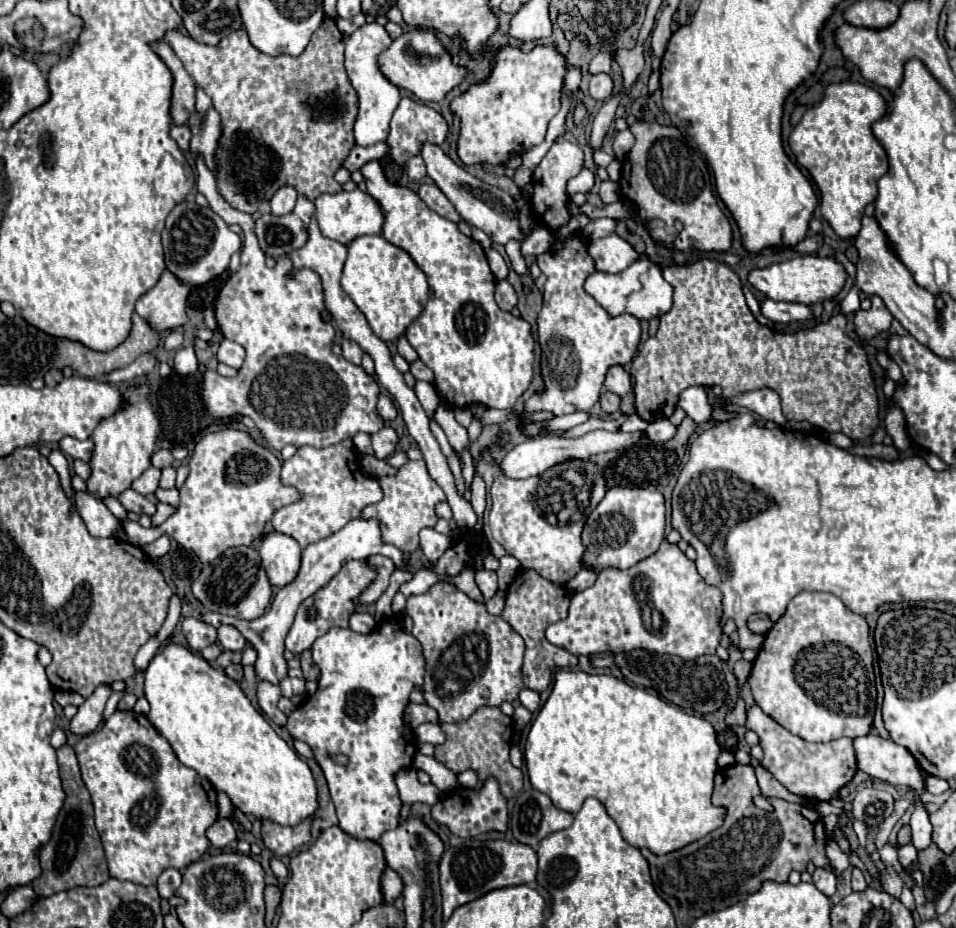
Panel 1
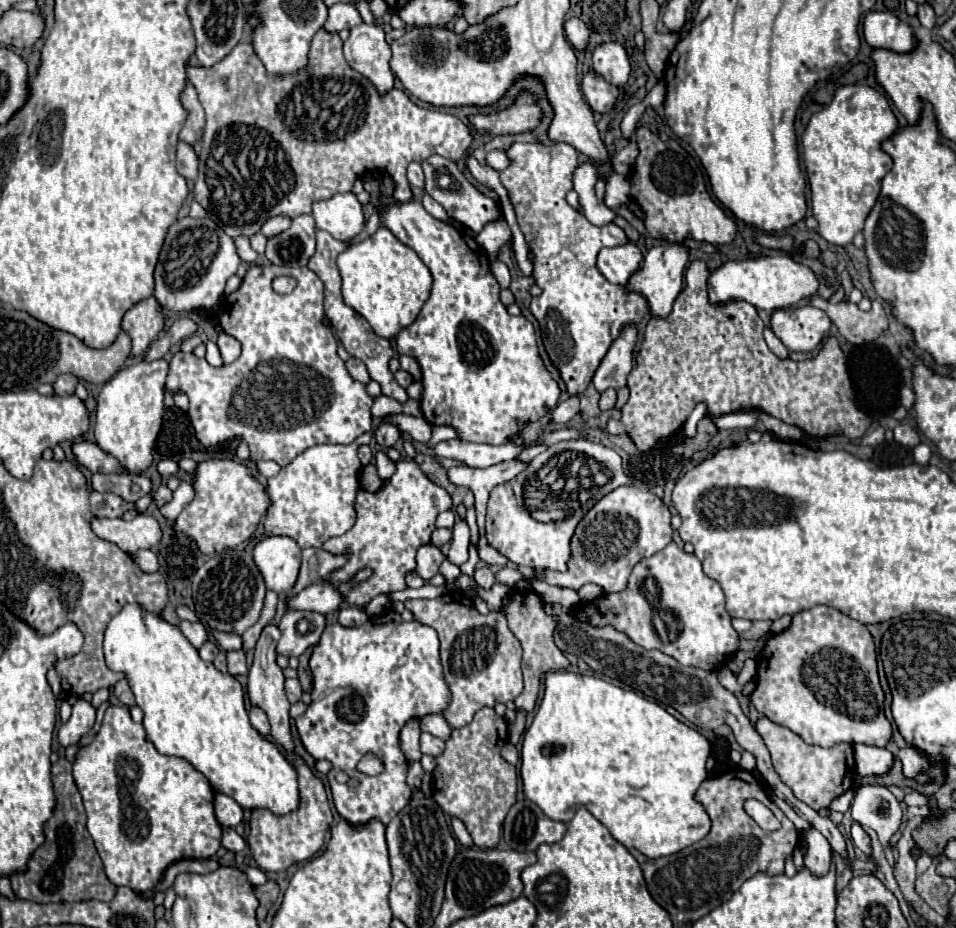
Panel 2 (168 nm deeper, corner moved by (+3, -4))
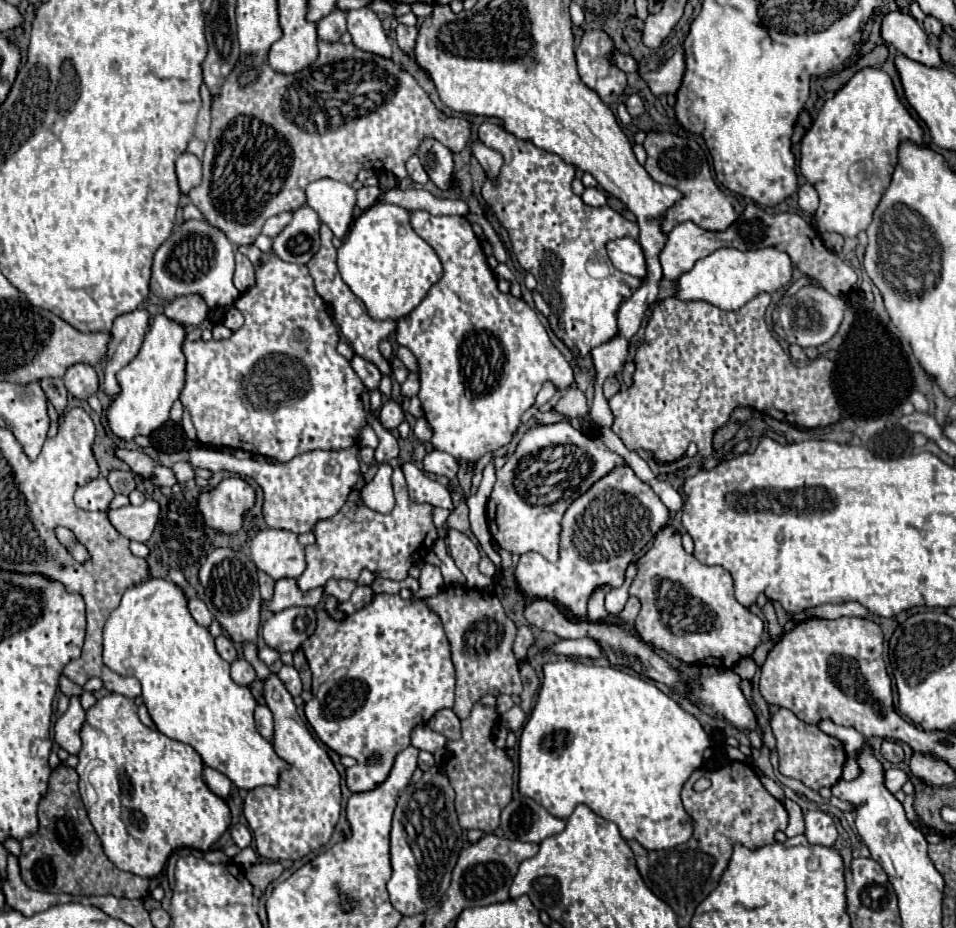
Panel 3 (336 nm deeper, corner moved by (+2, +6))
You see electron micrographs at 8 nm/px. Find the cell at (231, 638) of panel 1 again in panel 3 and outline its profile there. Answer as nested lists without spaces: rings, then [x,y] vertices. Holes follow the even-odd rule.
[[[234,660],[232,662],[232,680],[240,686],[250,686],[256,680],[256,672],[246,660]]]

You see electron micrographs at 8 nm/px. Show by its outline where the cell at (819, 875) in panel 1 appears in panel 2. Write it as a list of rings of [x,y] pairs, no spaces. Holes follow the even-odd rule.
[[[811,828],[805,838],[805,866],[813,876],[825,876],[831,866],[831,846],[825,836]]]

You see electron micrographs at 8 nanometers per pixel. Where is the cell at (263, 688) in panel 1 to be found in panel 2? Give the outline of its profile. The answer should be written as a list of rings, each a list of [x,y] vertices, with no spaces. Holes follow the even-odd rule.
[[[253,706],[253,708],[249,710],[249,718],[251,718],[253,728],[255,728],[259,734],[263,734],[263,736],[269,734],[269,730],[271,730],[271,726],[269,726],[269,718],[267,718],[267,714],[265,714],[259,706]]]

